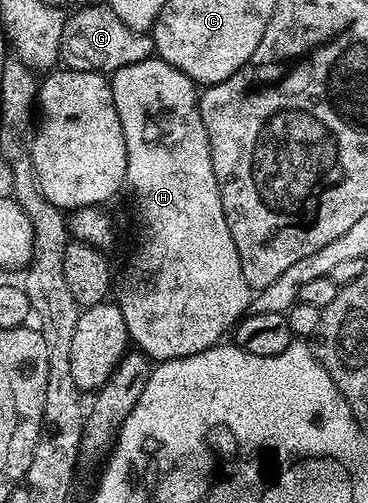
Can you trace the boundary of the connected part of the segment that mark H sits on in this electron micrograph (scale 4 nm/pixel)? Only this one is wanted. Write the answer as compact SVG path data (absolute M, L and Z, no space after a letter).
M151 57L138 61L137 64L126 65L111 72L110 82L114 93L114 105L118 109L118 117L122 121L122 133L126 137L126 177L127 190L132 190L132 199L136 202L136 211L140 214L140 244L136 247L136 260L124 280L119 280L115 292L115 302L122 309L122 321L126 321L128 338L134 344L135 350L147 355L149 360L163 361L166 359L181 359L194 353L202 353L206 349L217 346L224 334L231 332L236 324L244 318L252 306L254 292L248 286L242 273L242 261L238 257L238 249L234 245L234 237L230 237L230 225L226 225L226 213L222 209L222 197L218 189L218 181L214 177L214 165L210 157L210 141L206 137L206 125L202 125L200 105L198 102L198 87L186 73L174 69L166 60Z

